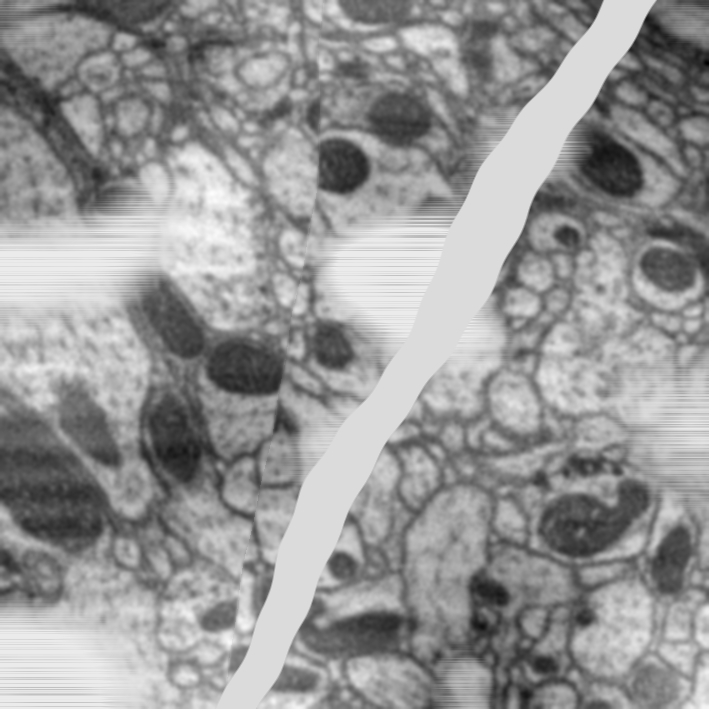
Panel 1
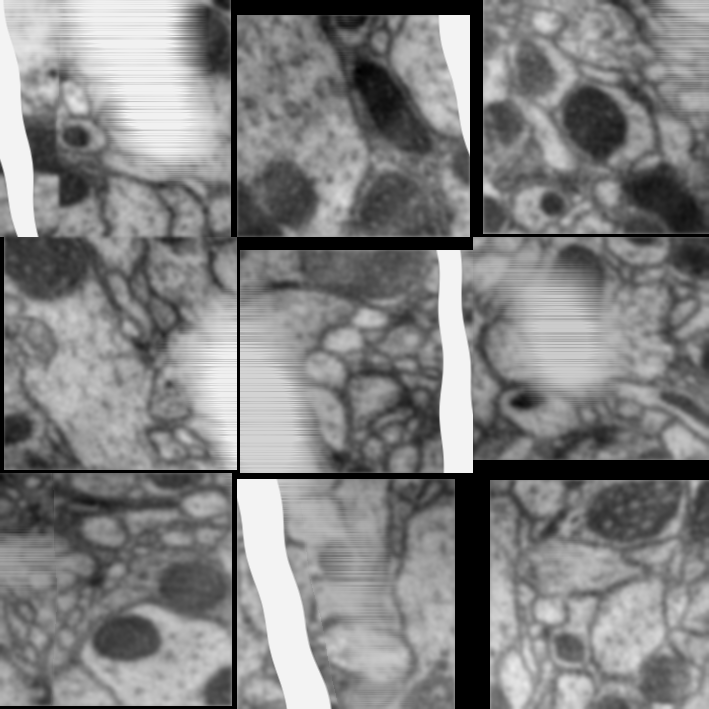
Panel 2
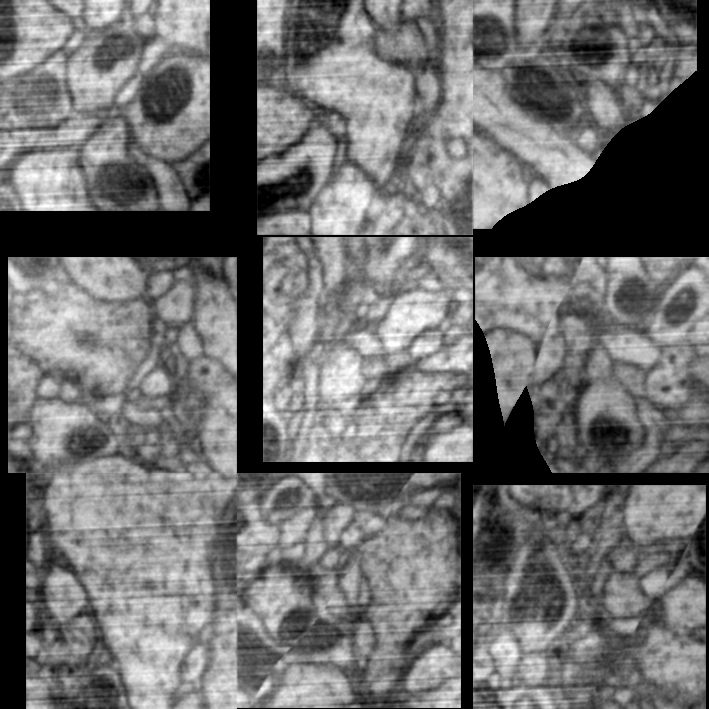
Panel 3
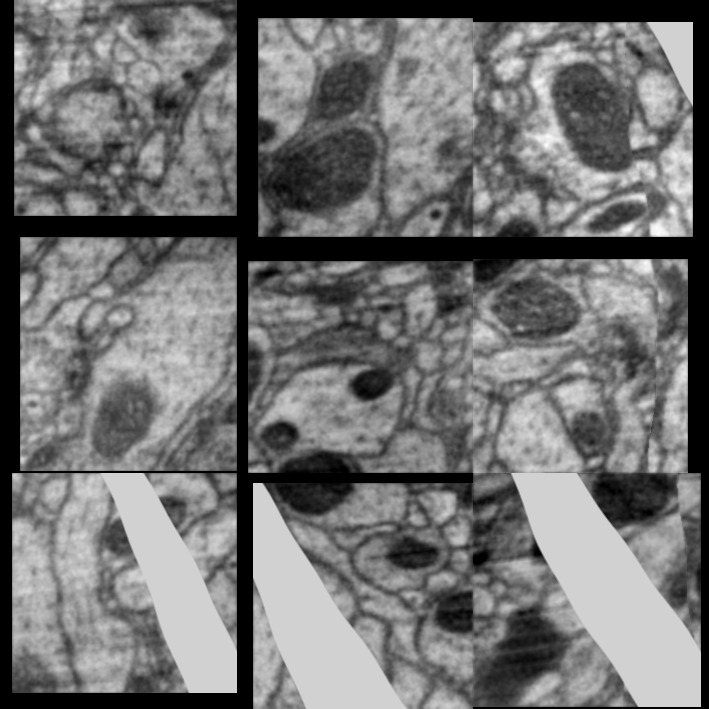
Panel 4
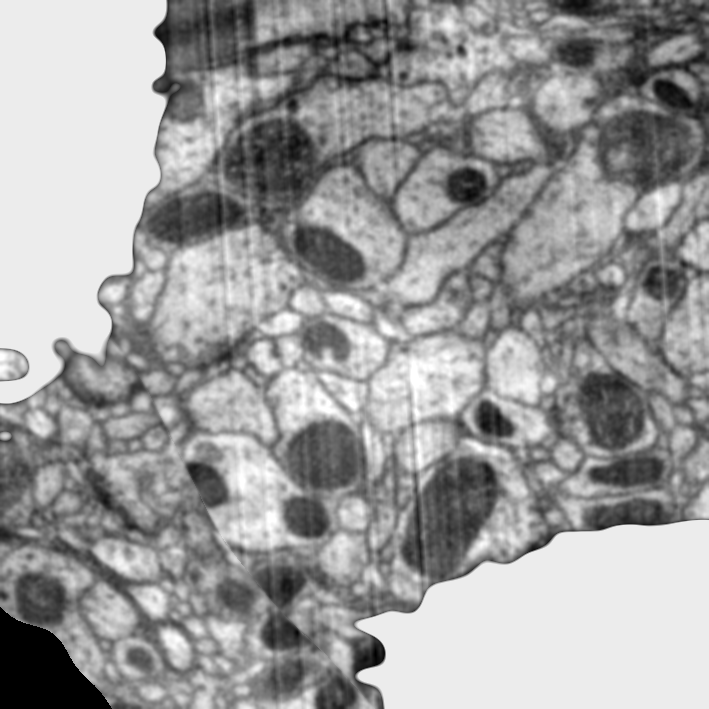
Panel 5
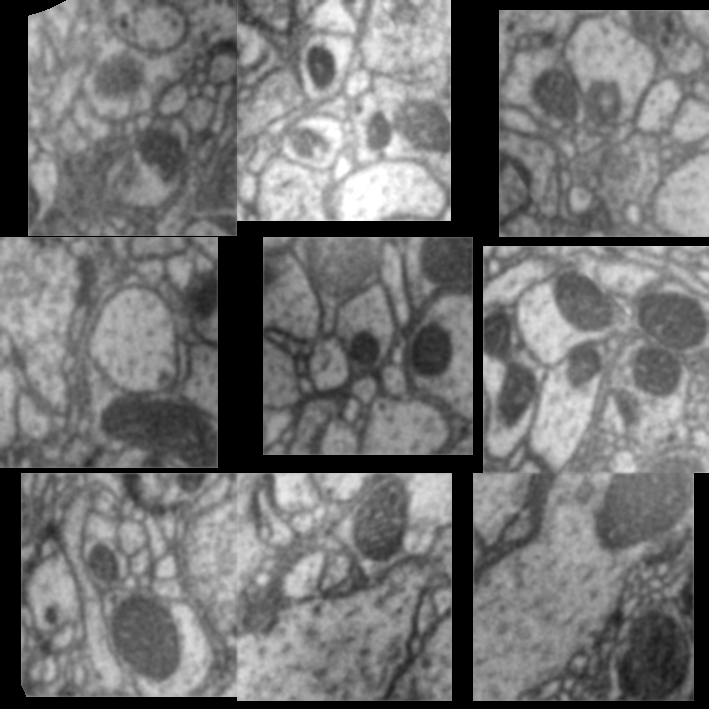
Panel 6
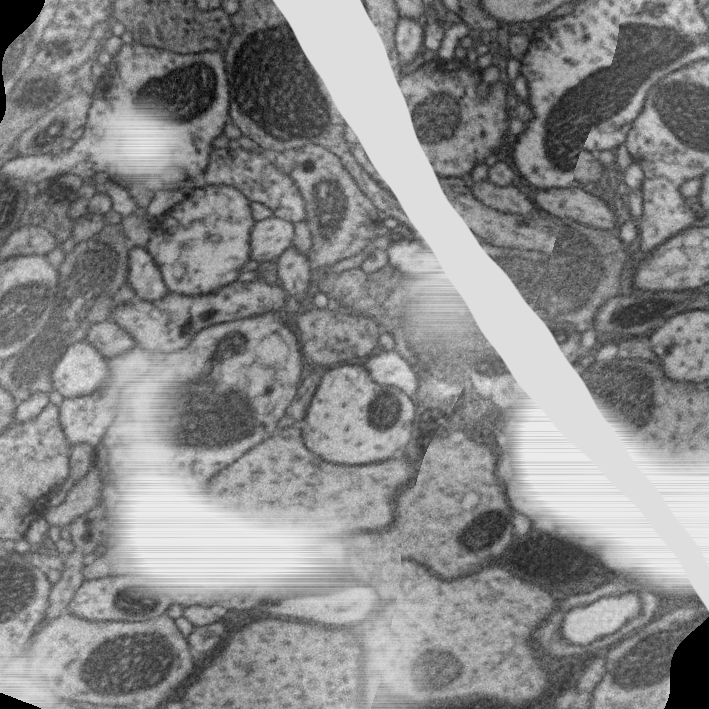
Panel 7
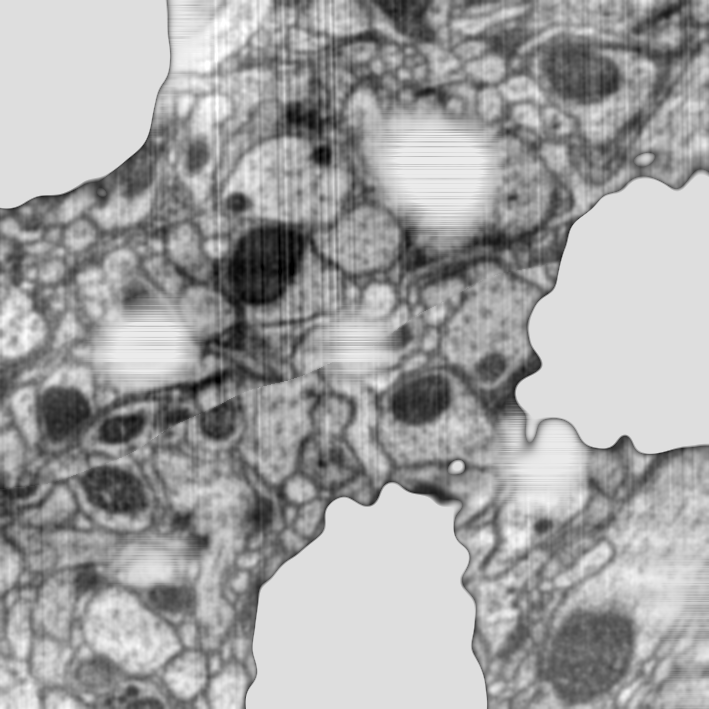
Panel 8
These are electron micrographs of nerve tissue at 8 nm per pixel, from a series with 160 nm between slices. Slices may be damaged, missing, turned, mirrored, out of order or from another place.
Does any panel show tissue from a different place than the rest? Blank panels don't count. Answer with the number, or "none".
7

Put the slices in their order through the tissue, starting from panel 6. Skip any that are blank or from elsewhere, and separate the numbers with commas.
6, 3, 8, 4, 5, 2, 1

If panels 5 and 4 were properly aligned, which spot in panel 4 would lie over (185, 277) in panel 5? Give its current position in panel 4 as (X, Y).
(296, 49)

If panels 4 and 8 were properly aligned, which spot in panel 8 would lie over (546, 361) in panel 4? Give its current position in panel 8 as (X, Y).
(129, 542)

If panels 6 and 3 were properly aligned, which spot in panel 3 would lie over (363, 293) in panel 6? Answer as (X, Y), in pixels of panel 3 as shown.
(79, 92)

